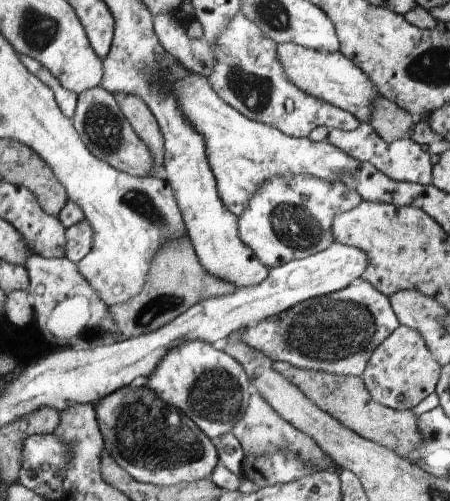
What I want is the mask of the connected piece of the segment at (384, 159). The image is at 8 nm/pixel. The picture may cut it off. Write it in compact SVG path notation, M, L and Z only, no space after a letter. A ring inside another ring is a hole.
M361 123L351 132L331 129L326 140L350 157L374 165L377 170L380 170L390 179L399 182L414 182L420 185L428 185L432 181L433 165L430 162L431 154L426 147L422 147L411 138L402 138L388 143L378 135L372 124Z

